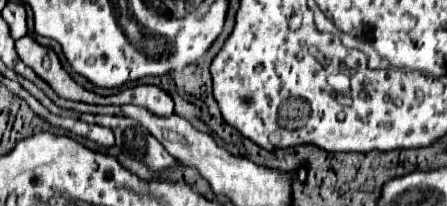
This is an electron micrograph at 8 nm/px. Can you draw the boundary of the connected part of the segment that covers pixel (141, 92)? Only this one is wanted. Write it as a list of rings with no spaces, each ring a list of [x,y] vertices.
[[[143,84],[143,86],[135,86],[135,88],[127,88],[123,92],[117,92],[115,100],[113,100],[113,96],[107,98],[107,104],[119,104],[119,106],[135,104],[135,106],[147,106],[147,110],[151,110],[153,114],[159,114],[159,116],[173,114],[171,96],[153,84]]]

